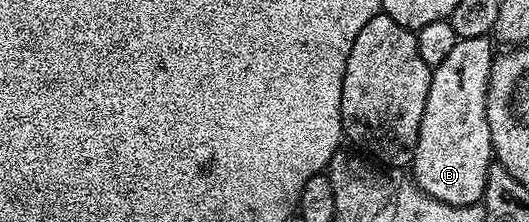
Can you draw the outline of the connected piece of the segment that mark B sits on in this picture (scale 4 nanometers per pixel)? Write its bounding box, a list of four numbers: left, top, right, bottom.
[412,36,495,206]

